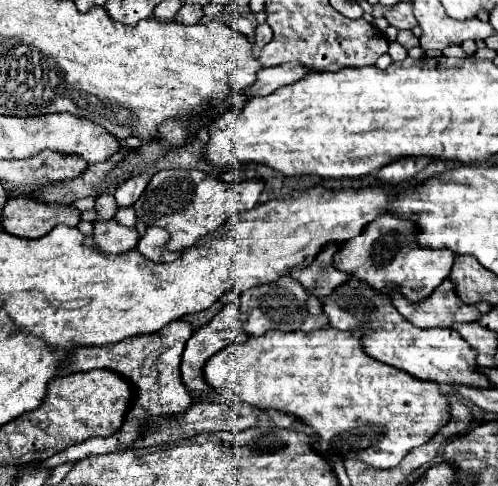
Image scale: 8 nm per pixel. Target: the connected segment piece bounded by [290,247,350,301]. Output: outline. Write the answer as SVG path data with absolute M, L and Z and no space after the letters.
M326 247L324 251L320 251L320 255L316 255L316 259L300 271L292 271L292 279L296 279L310 295L314 295L316 299L326 299L336 287L340 287L346 279L350 279L350 275L346 273L338 273L332 267L332 255L336 253L338 247Z

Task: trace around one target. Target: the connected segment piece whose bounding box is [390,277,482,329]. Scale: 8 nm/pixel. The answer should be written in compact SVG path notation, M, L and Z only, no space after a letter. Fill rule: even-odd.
M448 277L428 299L408 303L402 295L390 295L398 313L420 329L452 327L454 323L474 323L482 317L478 305L466 305L458 295L452 279Z

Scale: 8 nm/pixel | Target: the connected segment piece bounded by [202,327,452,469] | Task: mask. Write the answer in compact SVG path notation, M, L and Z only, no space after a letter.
M324 327L324 329L316 329L316 331L310 331L310 333L304 333L304 331L292 331L292 333L282 333L282 331L270 331L268 335L262 335L262 337L250 337L248 341L244 343L232 343L228 347L224 347L222 351L218 351L204 367L204 379L206 383L216 391L214 395L202 399L202 401L208 401L208 403L214 403L214 401L222 401L222 403L248 403L252 407L258 407L258 409L278 409L278 411L284 411L284 413L290 413L290 415L296 415L302 419L304 425L312 427L314 429L314 437L316 437L316 449L328 457L330 451L336 449L340 437L342 437L342 451L338 449L338 455L342 457L354 457L354 459L362 459L364 463L372 465L372 467L378 467L378 469L392 469L396 467L404 455L408 455L414 447L420 447L424 443L428 443L450 419L450 403L446 399L446 395L440 393L440 385L438 383L430 383L430 381L420 381L420 379L412 379L412 375L396 369L396 367L390 367L386 363L380 363L376 359L372 359L370 355L364 353L364 347L362 347L362 331L356 329L356 331L340 331L340 329L334 329L334 327Z

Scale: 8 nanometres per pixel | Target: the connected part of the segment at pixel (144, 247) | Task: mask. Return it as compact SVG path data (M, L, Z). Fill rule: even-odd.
M148 227L138 243L138 251L152 261L176 261L180 253L168 251L166 243L168 243L168 233L164 229Z

